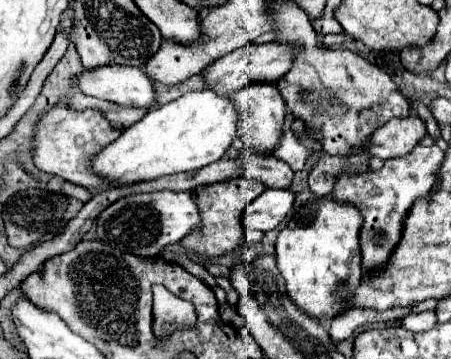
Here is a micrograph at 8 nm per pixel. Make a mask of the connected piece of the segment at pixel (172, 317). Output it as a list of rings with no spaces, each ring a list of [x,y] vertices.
[[[164,285],[152,287],[154,293],[154,319],[156,319],[156,335],[168,335],[172,327],[180,327],[180,323],[196,323],[196,311],[192,303],[178,299]]]

